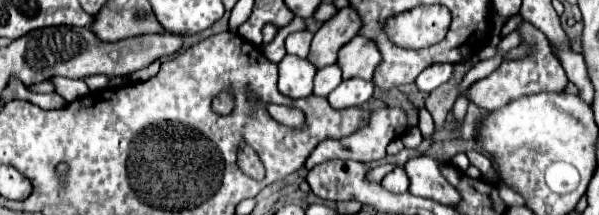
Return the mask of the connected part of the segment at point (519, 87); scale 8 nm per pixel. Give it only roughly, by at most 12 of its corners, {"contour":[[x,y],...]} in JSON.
{"contour":[[529,22],[517,32],[531,52],[505,60],[465,96],[485,110],[563,92],[567,76],[549,40]]}

